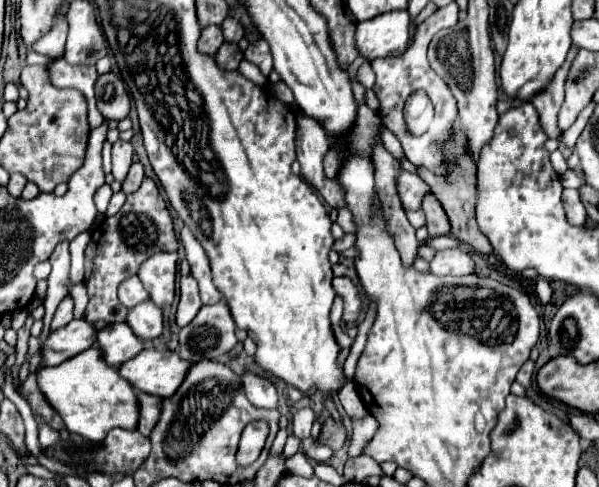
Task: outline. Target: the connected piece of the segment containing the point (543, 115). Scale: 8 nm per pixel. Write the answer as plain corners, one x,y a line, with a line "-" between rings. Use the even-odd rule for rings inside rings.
573,46
569,50
569,56
567,56
567,62
557,70
551,86
537,94
531,104
537,108
539,112
539,122
541,122
541,128
547,132
549,138
557,140
561,136
561,130
557,126
557,112
561,110
561,104
563,104
563,84
565,84
565,78
567,78
567,72
569,72
569,66
571,66
571,60
575,58
577,54
577,48

